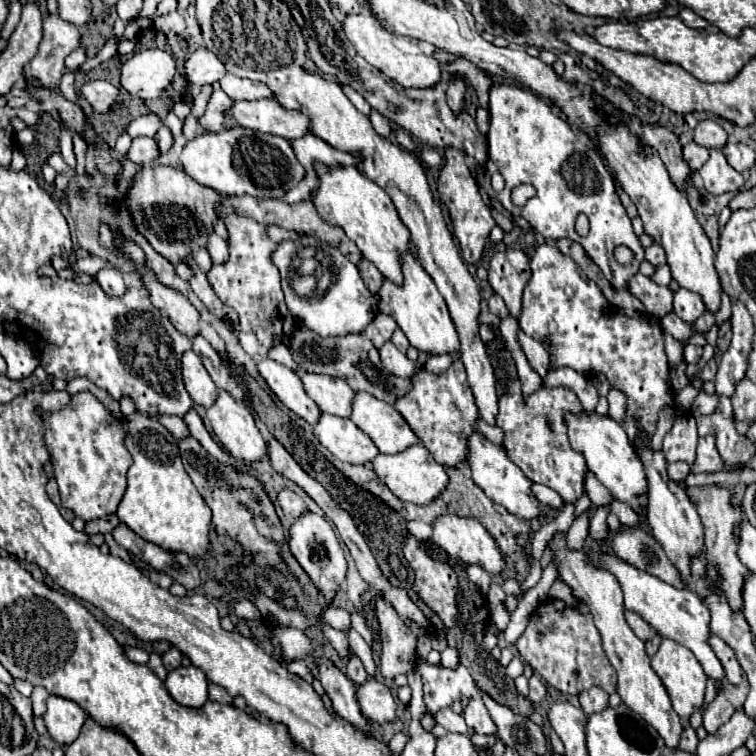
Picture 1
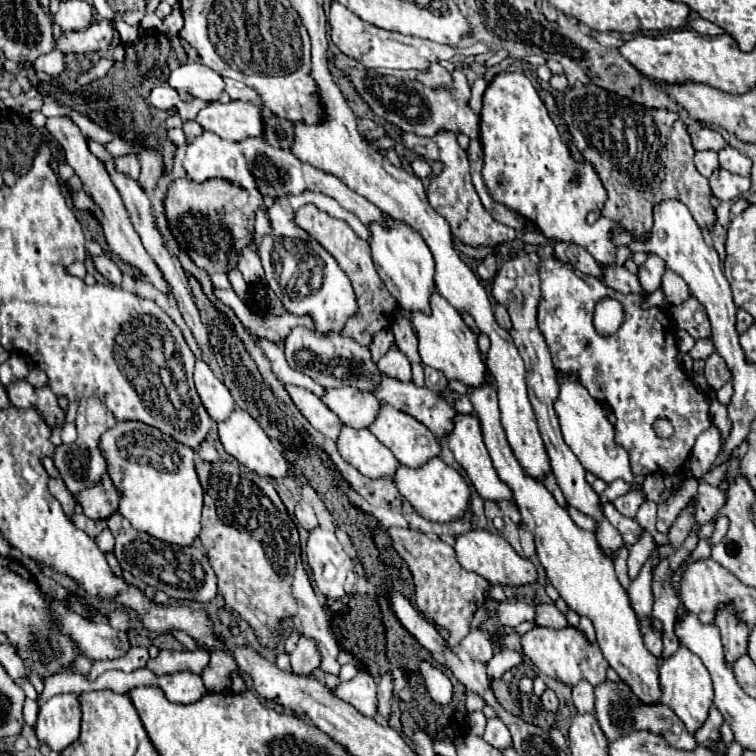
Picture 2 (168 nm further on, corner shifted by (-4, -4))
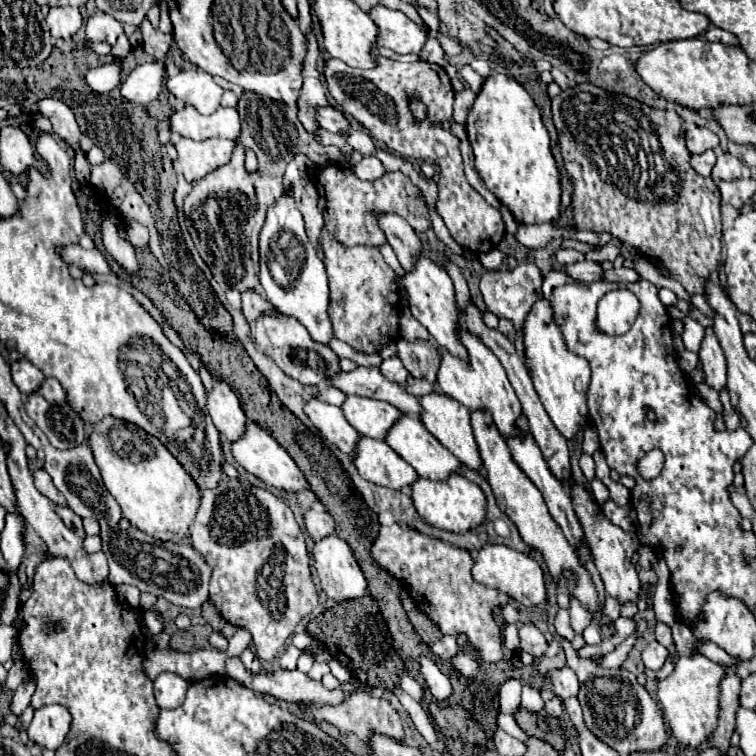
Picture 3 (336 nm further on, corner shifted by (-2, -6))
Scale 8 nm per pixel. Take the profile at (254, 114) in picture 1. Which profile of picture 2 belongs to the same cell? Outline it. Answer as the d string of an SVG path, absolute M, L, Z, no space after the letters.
M212 101L204 109L198 111L196 119L204 131L212 131L228 141L244 141L248 137L262 137L264 113L260 105L230 101L220 103Z

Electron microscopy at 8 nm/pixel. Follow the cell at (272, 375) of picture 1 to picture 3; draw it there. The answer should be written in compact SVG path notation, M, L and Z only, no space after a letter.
M308 399L308 403L304 405L304 413L308 415L310 423L332 443L336 445L340 451L352 455L354 445L358 441L358 433L350 427L350 423L344 419L340 407L322 403L318 399Z

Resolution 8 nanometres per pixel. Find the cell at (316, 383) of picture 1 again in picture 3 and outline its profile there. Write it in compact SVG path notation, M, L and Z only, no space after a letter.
M346 395L342 403L342 413L346 421L360 433L372 439L384 439L386 431L402 415L392 403L366 399L358 395Z

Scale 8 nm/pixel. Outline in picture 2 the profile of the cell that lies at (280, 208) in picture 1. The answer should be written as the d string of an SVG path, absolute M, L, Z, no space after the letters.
M304 205L302 209L298 209L296 217L294 217L296 225L300 225L312 239L316 239L340 265L340 269L348 275L348 279L352 281L354 293L356 293L356 301L358 301L358 311L348 317L342 335L354 339L356 343L368 347L372 343L372 337L382 331L388 329L394 323L394 315L398 313L398 303L394 301L392 293L386 289L386 285L382 283L380 275L376 273L372 255L370 255L370 245L366 241L362 241L346 221L342 219L334 219L324 211L318 211L318 207L314 205Z

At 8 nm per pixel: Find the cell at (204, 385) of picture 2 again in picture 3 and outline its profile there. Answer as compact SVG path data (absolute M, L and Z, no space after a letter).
M214 379L214 387L206 393L206 407L212 417L212 423L222 435L226 435L228 441L234 441L242 435L242 429L248 419L240 407L238 397L226 383Z

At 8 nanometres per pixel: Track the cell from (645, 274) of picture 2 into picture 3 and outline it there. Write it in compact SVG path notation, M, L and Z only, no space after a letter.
M620 267L620 269L612 269L604 273L606 281L614 281L614 283L636 283L642 279L642 275L636 269L628 269L628 267Z

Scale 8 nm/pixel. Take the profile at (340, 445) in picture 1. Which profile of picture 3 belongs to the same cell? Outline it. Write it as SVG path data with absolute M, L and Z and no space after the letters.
M360 437L352 461L366 481L390 489L408 487L418 479L418 473L380 439Z

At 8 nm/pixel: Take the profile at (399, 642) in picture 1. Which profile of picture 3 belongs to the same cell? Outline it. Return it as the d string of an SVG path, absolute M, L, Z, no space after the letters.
M358 693L354 697L348 697L338 707L330 707L330 705L312 707L312 705L308 705L308 707L304 707L304 711L312 713L314 719L322 719L322 721L336 725L344 733L354 733L354 735L358 735L358 739L364 739L364 741L374 731L378 731L386 737L392 737L396 741L404 741L404 729L402 729L402 723L400 723L400 715L392 709L392 705L386 699L376 699L376 697L370 697L370 695L364 695L364 693Z

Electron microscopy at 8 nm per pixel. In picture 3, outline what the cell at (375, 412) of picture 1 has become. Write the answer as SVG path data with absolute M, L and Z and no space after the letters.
M402 415L390 429L384 441L408 463L416 469L416 473L424 479L446 479L452 471L460 467L460 461L424 427L424 423L414 415Z

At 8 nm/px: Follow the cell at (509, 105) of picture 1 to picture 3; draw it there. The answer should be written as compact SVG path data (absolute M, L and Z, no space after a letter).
M502 73L490 75L484 81L470 109L466 129L468 129L470 145L474 149L478 175L482 177L486 187L498 197L498 201L512 211L518 223L538 225L538 223L552 223L560 219L562 185L560 185L560 173L558 173L554 155L550 151L550 135L542 123L540 109L536 107L528 91L520 83L516 83L516 79L512 79L510 75L502 75Z

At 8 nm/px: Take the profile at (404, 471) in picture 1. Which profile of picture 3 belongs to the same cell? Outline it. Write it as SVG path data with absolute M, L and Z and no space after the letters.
M452 473L444 481L430 481L430 479L418 477L416 483L412 483L410 487L412 487L412 501L414 501L414 507L420 515L420 519L436 529L466 533L484 521L486 497L484 497L482 489L458 473Z

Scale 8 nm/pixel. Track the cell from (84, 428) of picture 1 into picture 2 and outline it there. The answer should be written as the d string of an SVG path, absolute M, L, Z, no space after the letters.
M106 475L102 485L94 485L84 489L78 495L84 515L96 521L104 521L108 519L116 509L118 509L118 491L114 489L110 477Z

